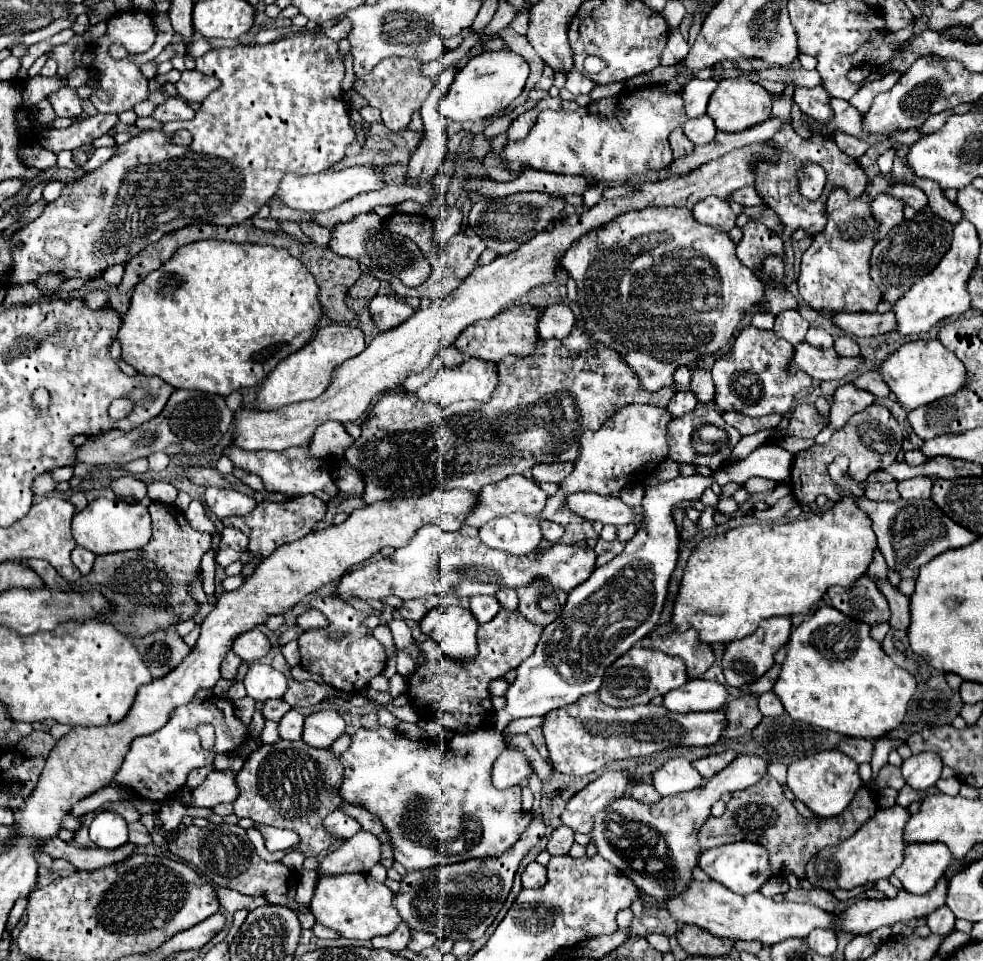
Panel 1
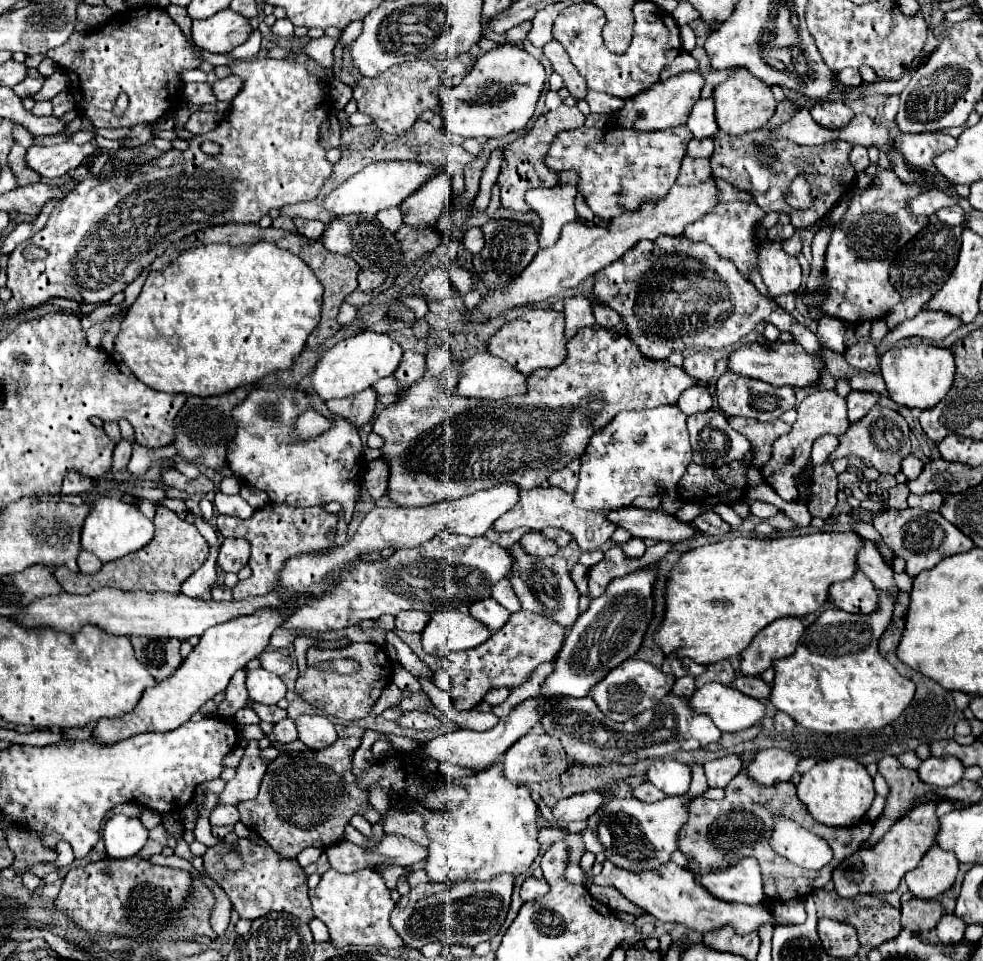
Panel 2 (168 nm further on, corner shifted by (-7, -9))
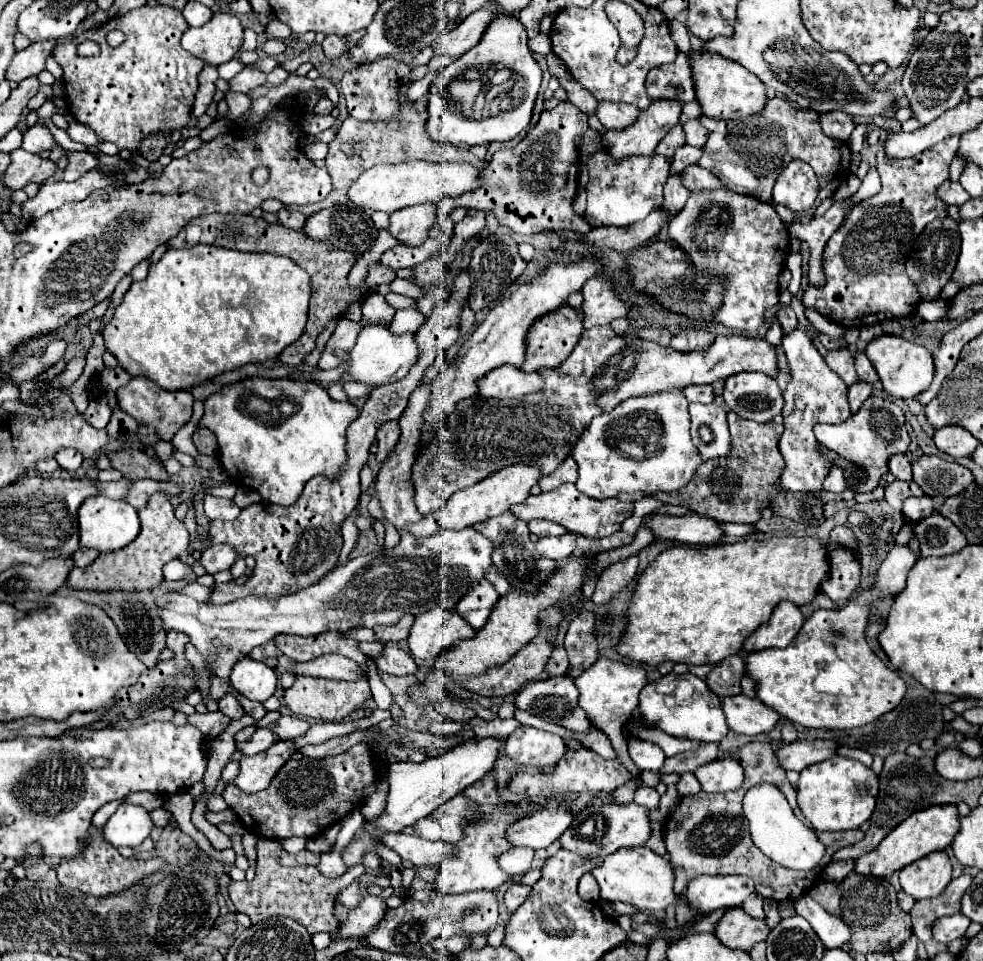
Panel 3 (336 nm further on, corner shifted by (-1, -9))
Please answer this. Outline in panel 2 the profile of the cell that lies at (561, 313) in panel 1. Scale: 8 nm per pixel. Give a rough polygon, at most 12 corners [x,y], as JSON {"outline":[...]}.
{"outline":[[583,293],[565,299],[565,337],[593,327],[593,301]]}

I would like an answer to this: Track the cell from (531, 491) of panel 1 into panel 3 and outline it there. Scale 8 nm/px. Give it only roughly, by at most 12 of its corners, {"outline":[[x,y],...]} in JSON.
{"outline":[[573,483],[511,507],[569,533],[607,537],[633,515],[633,503],[595,501]]}

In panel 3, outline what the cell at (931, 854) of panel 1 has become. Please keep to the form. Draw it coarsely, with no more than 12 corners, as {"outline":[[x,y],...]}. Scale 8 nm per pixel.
{"outline":[[945,851],[901,869],[901,887],[915,899],[943,893],[951,881]]}

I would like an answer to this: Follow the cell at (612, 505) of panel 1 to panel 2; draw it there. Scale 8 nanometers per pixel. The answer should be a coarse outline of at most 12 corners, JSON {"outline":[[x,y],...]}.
{"outline":[[609,511],[633,537],[683,541],[693,527],[663,511]]}

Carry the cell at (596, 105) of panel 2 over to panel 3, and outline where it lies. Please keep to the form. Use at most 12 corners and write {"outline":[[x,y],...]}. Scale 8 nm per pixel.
{"outline":[[599,103],[607,129],[629,127],[641,113],[627,103]]}

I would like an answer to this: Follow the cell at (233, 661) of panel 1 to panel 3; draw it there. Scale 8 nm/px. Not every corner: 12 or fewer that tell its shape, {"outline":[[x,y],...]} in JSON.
{"outline":[[233,693],[219,699],[219,711],[229,719],[245,715]]}

